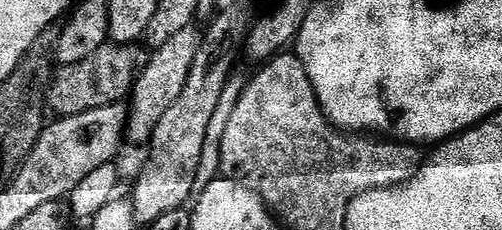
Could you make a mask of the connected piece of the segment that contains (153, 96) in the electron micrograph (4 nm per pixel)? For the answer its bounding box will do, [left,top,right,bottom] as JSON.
[127,39,197,145]

